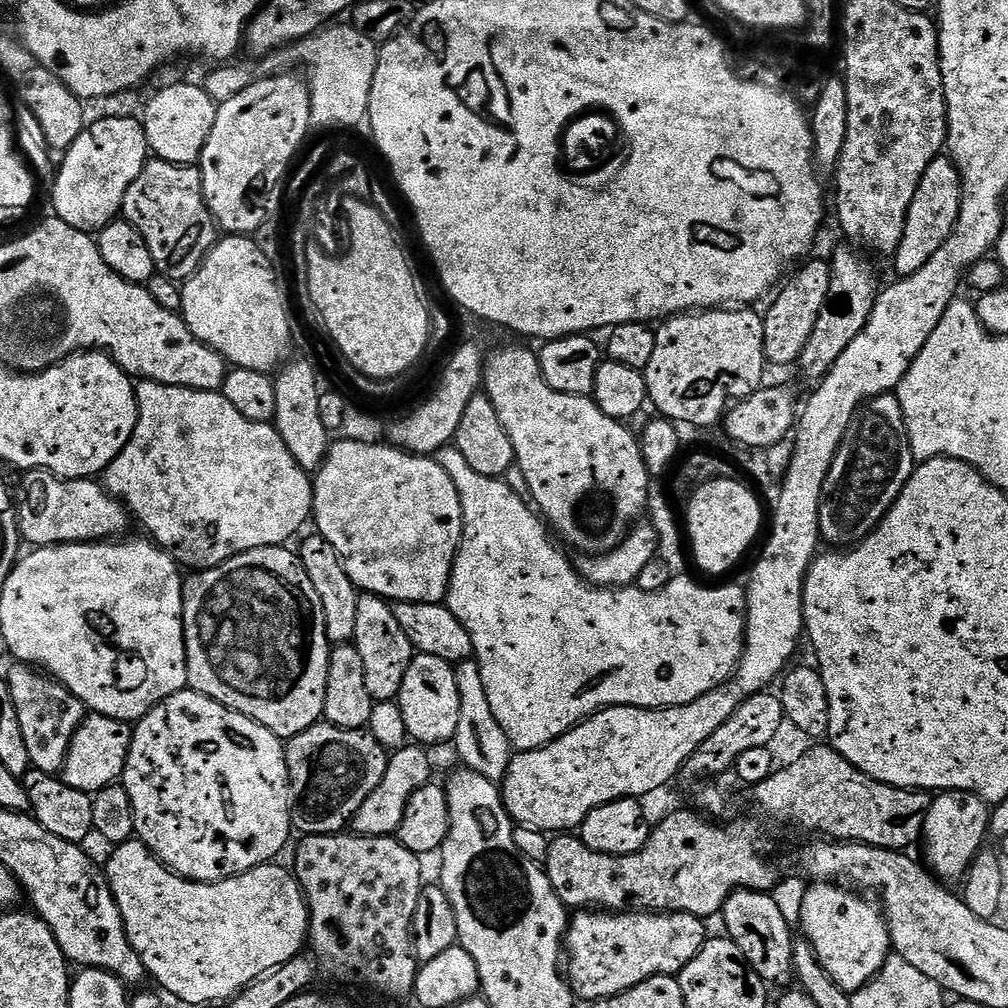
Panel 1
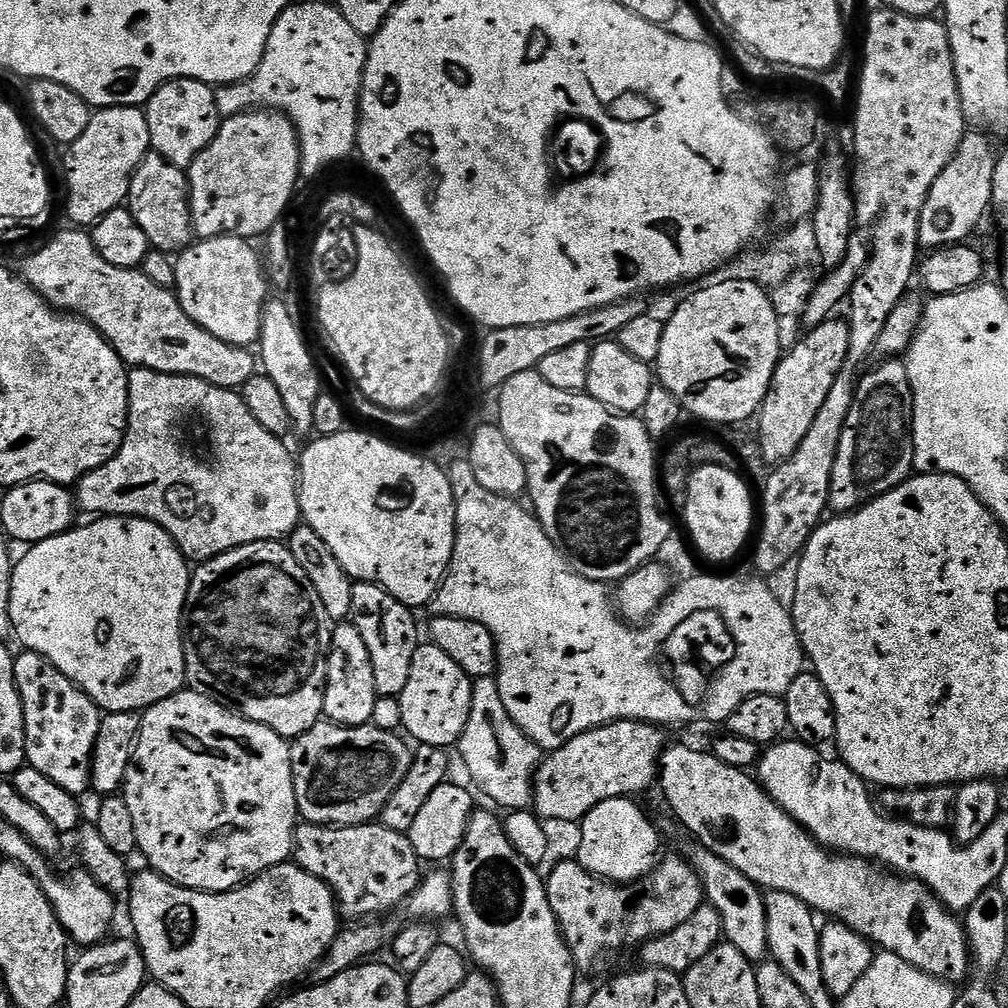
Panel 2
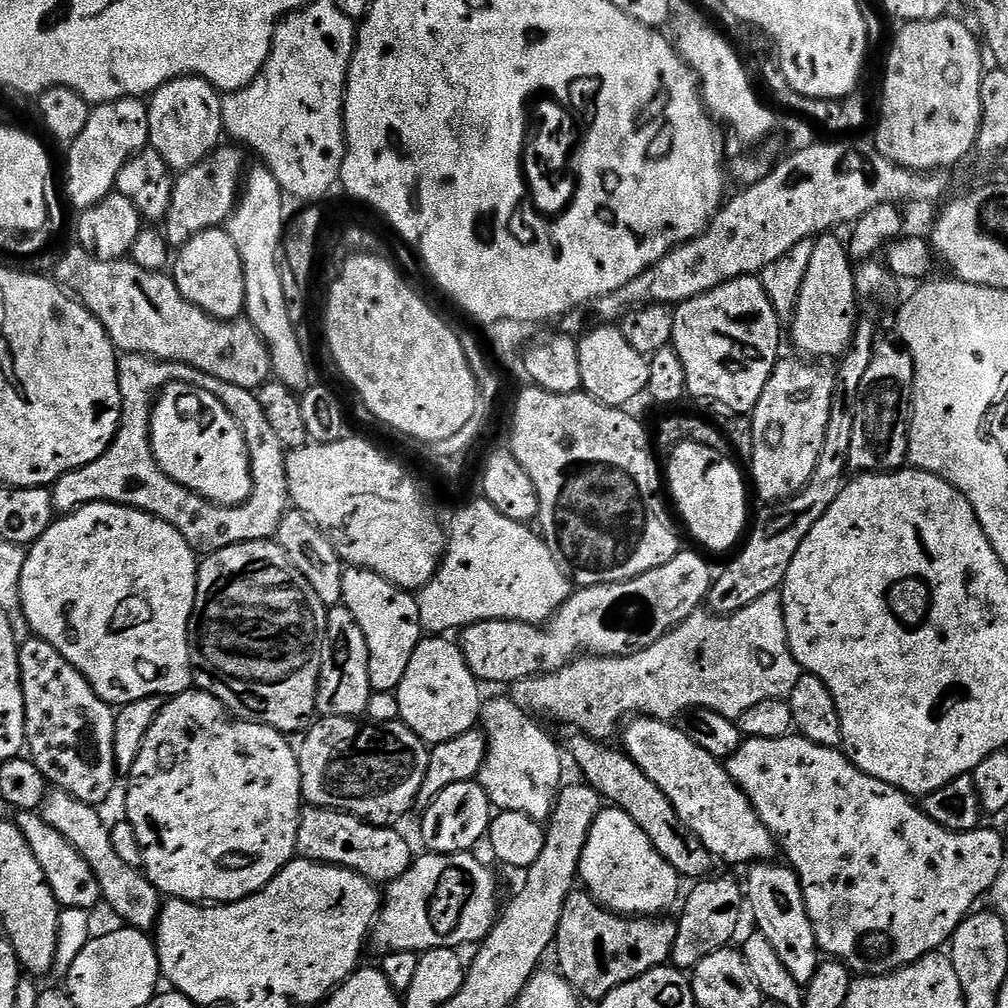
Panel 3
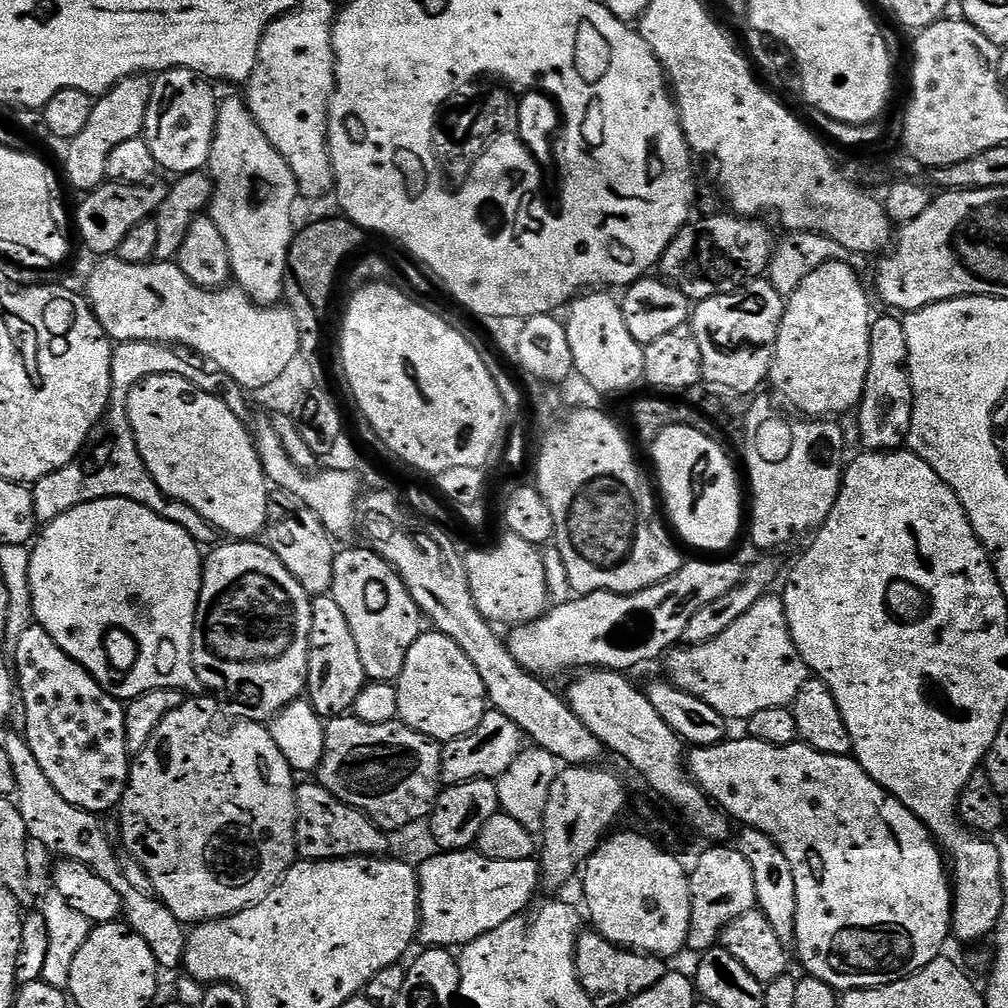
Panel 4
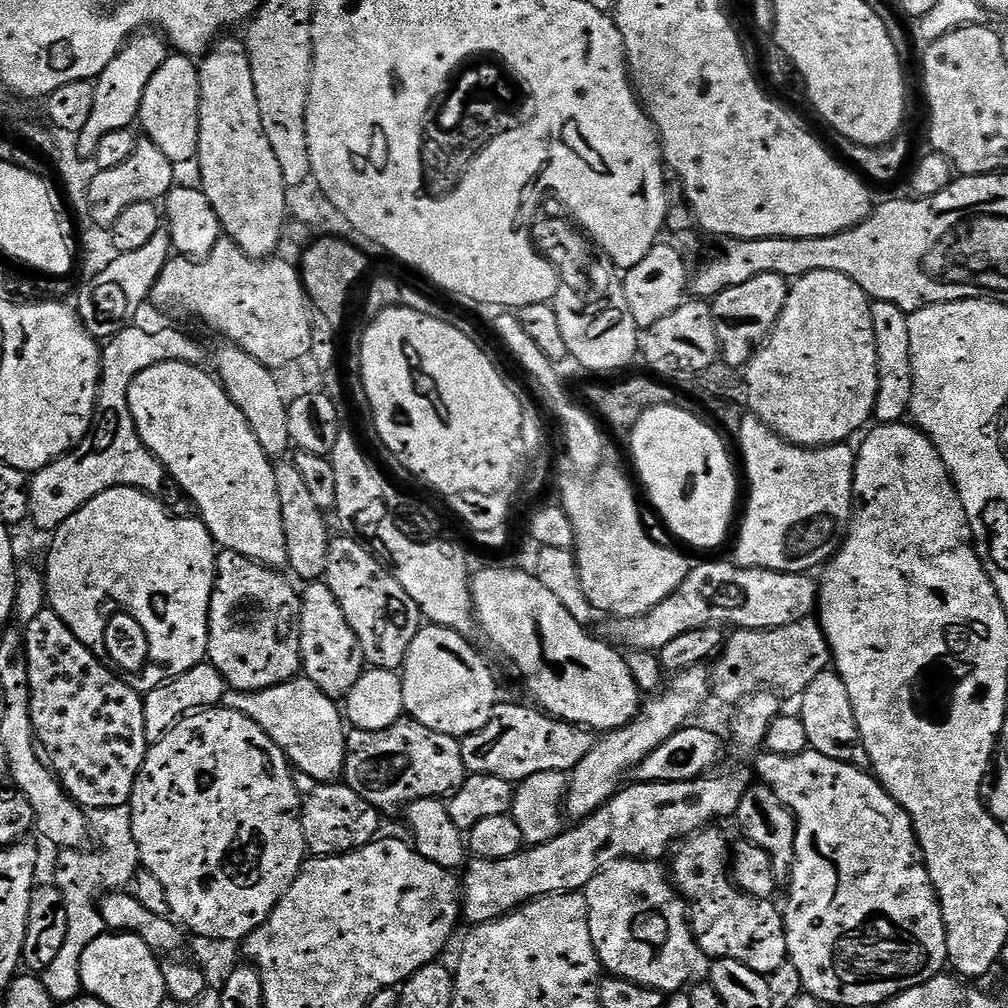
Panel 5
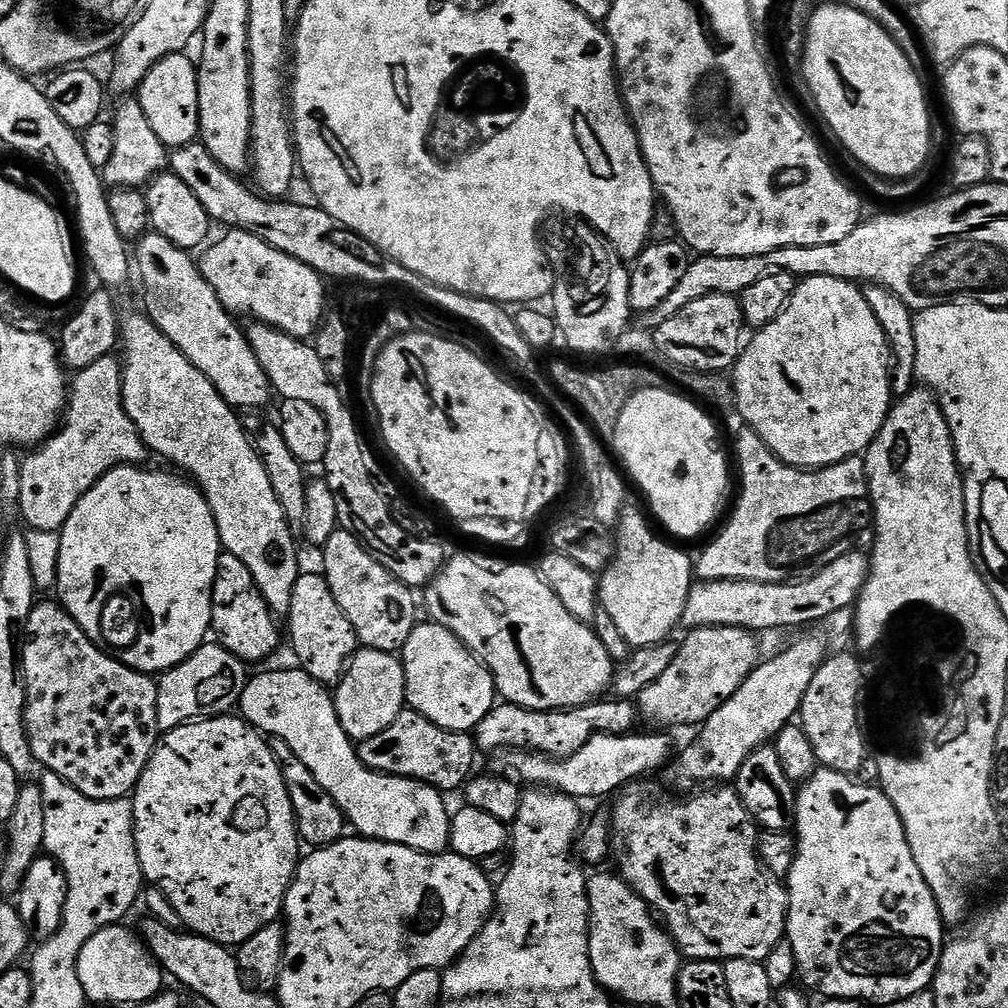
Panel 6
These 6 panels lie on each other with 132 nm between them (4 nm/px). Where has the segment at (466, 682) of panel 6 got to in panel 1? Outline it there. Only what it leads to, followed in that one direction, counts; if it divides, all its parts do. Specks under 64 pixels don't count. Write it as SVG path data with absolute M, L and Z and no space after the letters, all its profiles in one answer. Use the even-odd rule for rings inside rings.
M413 655L406 678L402 678L398 703L402 710L402 722L406 722L408 735L417 745L444 744L447 740L449 743L458 730L460 713L455 667L442 658Z

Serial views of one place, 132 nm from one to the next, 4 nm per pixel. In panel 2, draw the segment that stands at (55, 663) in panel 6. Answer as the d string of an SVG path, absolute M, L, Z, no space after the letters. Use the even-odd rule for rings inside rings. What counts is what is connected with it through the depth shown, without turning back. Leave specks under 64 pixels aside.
M24 650L16 656L14 682L22 698L22 714L26 722L27 767L38 770L38 774L46 774L46 778L62 786L66 794L77 798L83 797L83 792L92 788L92 755L100 733L102 709L77 684L66 678L66 674L58 670L58 666L54 666L37 652Z

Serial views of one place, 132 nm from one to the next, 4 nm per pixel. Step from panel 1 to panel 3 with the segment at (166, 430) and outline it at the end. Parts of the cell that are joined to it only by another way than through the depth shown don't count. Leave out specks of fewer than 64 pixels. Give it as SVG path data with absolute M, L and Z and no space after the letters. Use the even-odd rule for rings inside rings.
M137 352L121 355L116 365L122 398L120 429L116 431L110 447L94 462L66 473L51 485L53 513L67 514L84 504L97 502L125 504L128 508L137 508L170 522L170 526L174 526L174 530L186 538L192 551L197 554L217 552L247 540L273 539L285 512L290 508L288 479L284 469L286 449L271 429L255 391L222 382L189 364L153 360L150 356L139 356ZM170 384L189 384L198 390L206 390L206 394L214 394L214 398L218 398L218 402L222 402L222 406L226 406L228 413L238 422L248 447L248 460L252 464L252 493L245 504L226 508L210 502L174 482L157 466L150 439L152 405L158 393Z

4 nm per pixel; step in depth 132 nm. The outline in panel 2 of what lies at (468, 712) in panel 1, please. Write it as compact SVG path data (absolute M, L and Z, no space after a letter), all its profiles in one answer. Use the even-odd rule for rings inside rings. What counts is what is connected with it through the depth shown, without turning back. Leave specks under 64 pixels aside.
M495 675L477 676L472 681L472 701L470 702L470 718L466 722L466 730L462 730L462 738L458 745L460 756L464 759L464 768L472 775L472 780L503 810L524 810L532 804L532 786L536 778L536 769L540 767L542 749L529 738L522 729L506 714L506 706L502 706L502 696L498 694Z

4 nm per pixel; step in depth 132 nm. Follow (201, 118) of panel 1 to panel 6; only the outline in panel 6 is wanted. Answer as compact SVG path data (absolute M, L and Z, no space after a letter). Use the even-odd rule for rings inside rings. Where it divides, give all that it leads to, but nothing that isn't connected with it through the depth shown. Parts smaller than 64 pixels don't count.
M175 52L159 60L150 74L146 74L138 89L138 99L146 119L150 121L154 134L158 134L158 138L162 138L170 150L197 143L200 134L196 69L193 57L191 60L188 54Z

